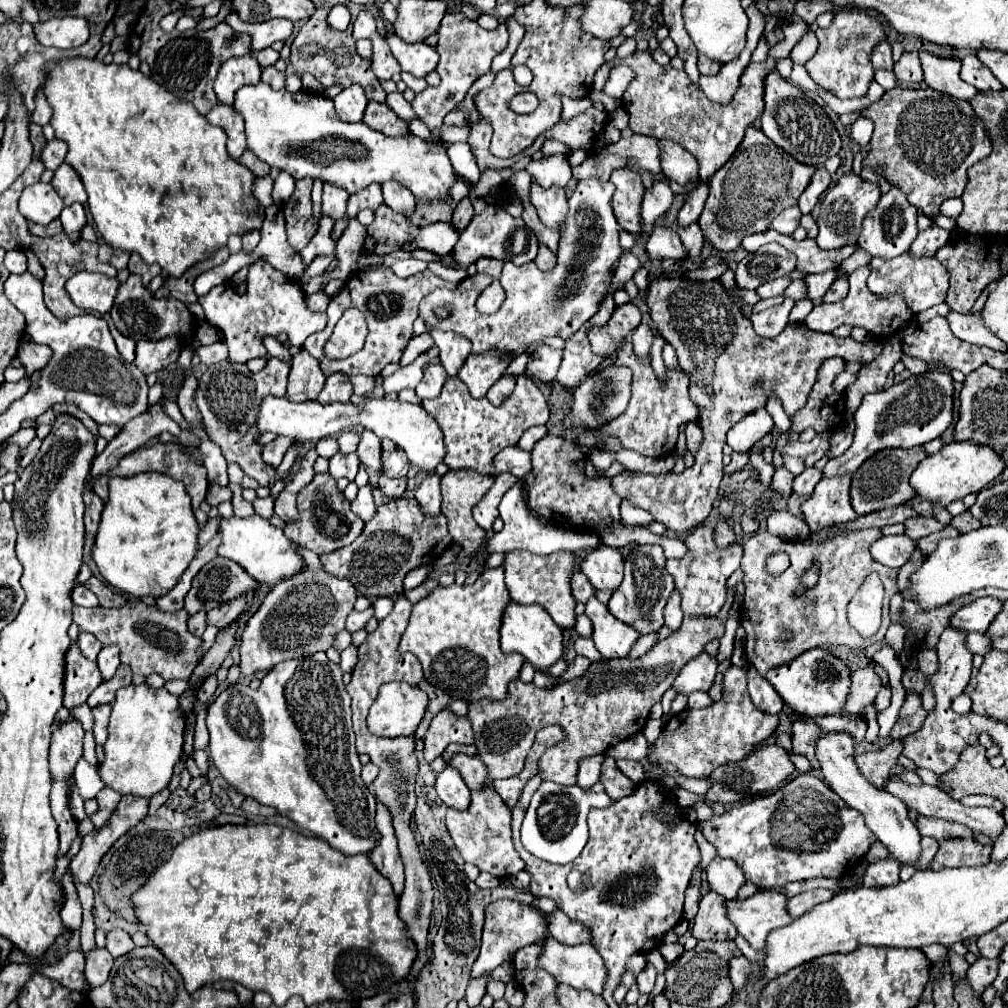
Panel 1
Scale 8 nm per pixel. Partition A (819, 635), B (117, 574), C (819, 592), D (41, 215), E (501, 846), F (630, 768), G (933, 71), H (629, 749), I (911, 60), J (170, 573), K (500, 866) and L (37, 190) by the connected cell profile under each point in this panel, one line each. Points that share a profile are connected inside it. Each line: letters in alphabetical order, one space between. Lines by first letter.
A C
B J
D L
E K
F
G
H
I

